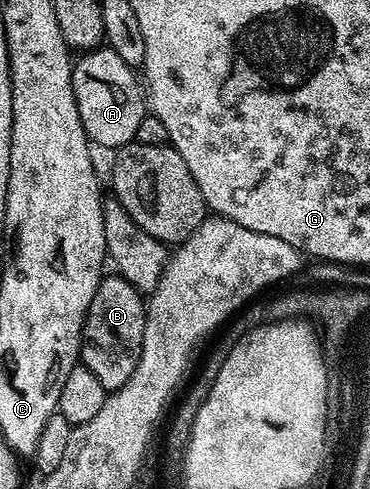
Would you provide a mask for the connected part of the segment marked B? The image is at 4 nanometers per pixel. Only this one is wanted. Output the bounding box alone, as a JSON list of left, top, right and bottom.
[79,273,148,393]

